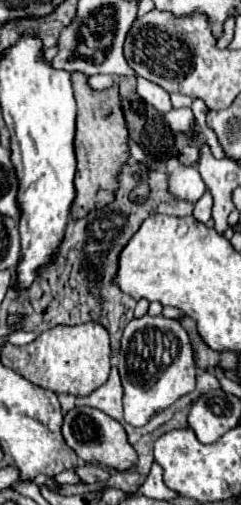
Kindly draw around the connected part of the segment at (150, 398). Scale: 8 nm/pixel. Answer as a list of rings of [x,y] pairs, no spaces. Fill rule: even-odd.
[[[163,315],[141,319],[131,319],[121,337],[119,349],[119,375],[123,385],[123,407],[125,423],[133,427],[143,427],[147,421],[171,407],[179,397],[195,389],[195,361],[193,349],[183,325],[175,319]]]

